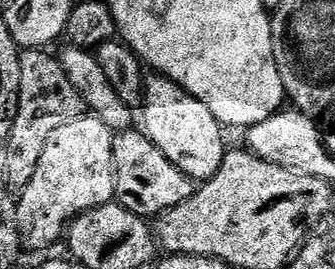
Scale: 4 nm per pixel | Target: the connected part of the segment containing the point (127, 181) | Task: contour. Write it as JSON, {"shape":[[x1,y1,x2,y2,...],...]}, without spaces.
{"shape":[[127,130,114,138,114,195,116,202,143,218,157,218,169,208,192,198,196,184,160,151,160,146,141,130]]}

